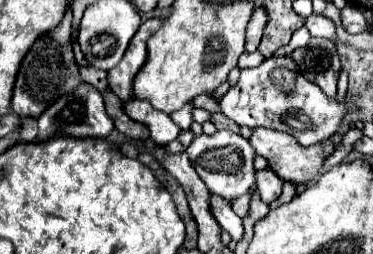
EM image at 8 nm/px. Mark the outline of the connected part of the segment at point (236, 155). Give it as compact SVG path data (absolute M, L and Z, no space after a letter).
M218 130L212 136L208 136L208 134L194 136L190 146L186 148L186 154L188 154L194 170L206 184L206 188L210 192L214 192L216 196L222 196L226 200L238 198L238 196L246 194L250 190L250 186L254 184L254 166L252 166L254 150L248 140L244 140L240 134L236 134L232 130Z

